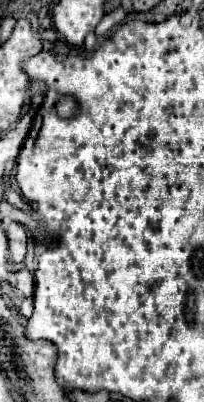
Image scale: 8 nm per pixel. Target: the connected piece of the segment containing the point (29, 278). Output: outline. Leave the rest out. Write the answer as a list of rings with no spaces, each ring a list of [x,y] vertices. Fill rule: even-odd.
[[[18,270],[16,272],[16,286],[18,286],[18,290],[26,296],[26,298],[32,298],[34,296],[34,274],[30,272],[30,270]]]

